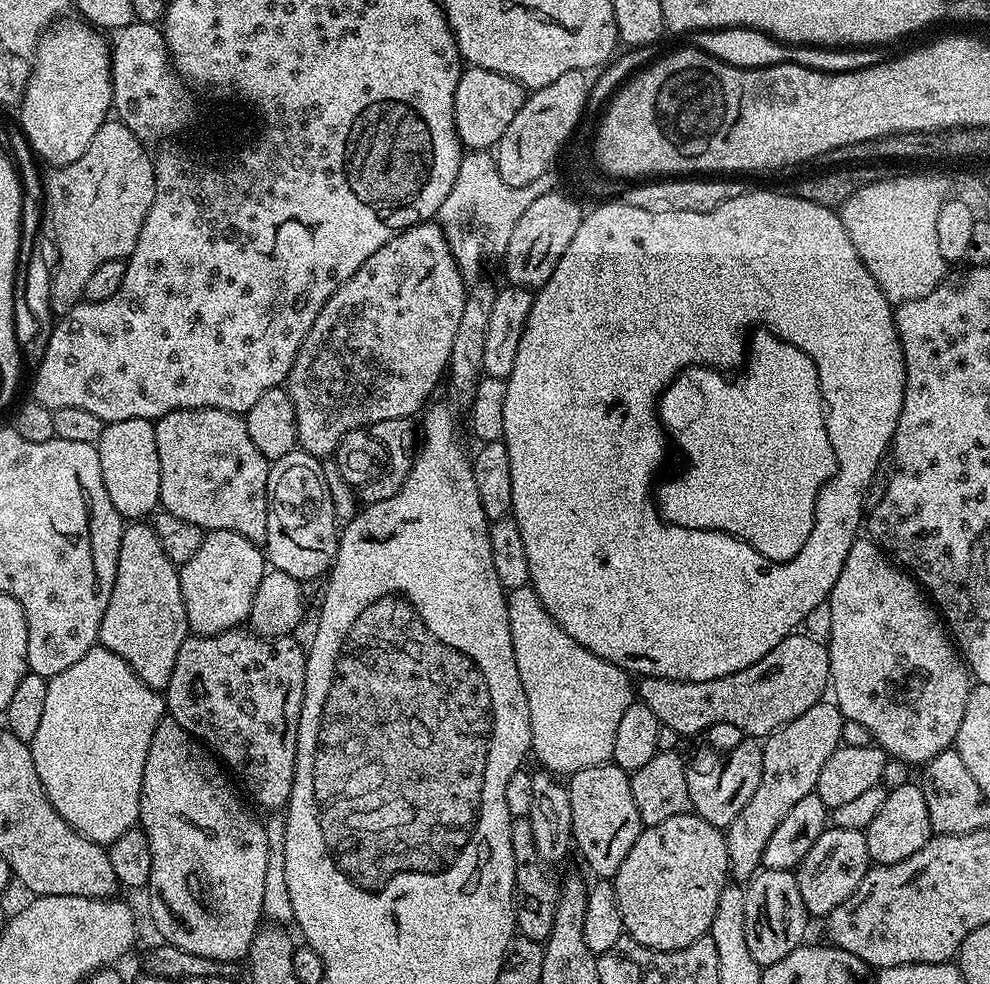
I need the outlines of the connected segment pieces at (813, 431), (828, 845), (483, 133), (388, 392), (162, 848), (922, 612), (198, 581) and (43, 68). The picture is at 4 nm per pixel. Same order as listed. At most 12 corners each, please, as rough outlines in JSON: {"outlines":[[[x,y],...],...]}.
{"outlines":[[[753,331],[658,415],[661,517],[784,564],[837,469],[818,370]],[[831,826],[795,869],[809,917],[862,882],[866,835]],[[465,67],[454,122],[468,150],[495,149],[525,99],[514,78]],[[439,223],[324,303],[286,390],[299,451],[415,417],[466,279]],[[171,718],[138,824],[159,939],[240,962],[264,916],[264,824]],[[852,543],[830,692],[891,759],[956,743],[970,672],[919,583]],[[208,532],[179,569],[189,629],[247,621],[266,571],[261,545]],[[57,19],[41,36],[19,131],[52,168],[109,119],[105,33]]]}

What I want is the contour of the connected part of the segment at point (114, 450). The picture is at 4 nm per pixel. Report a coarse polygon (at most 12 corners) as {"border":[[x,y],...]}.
{"border":[[105,423],[96,445],[119,516],[151,517],[160,503],[156,425]]}

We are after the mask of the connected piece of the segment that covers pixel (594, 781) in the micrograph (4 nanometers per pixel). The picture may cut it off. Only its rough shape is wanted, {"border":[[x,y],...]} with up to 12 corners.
{"border":[[629,773],[569,775],[575,851],[615,877],[642,825]]}

